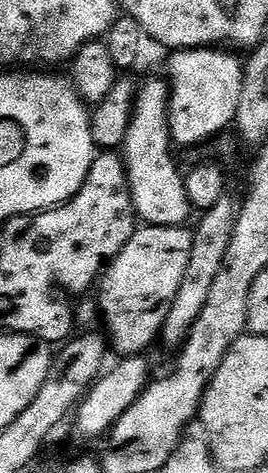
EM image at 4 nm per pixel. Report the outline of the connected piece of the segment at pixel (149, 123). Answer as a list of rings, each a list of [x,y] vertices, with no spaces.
[[[165,78],[150,79],[139,86],[134,99],[134,116],[128,125],[120,154],[126,164],[126,180],[134,214],[152,227],[181,227],[192,215],[183,172],[174,164],[170,137],[170,89]]]

